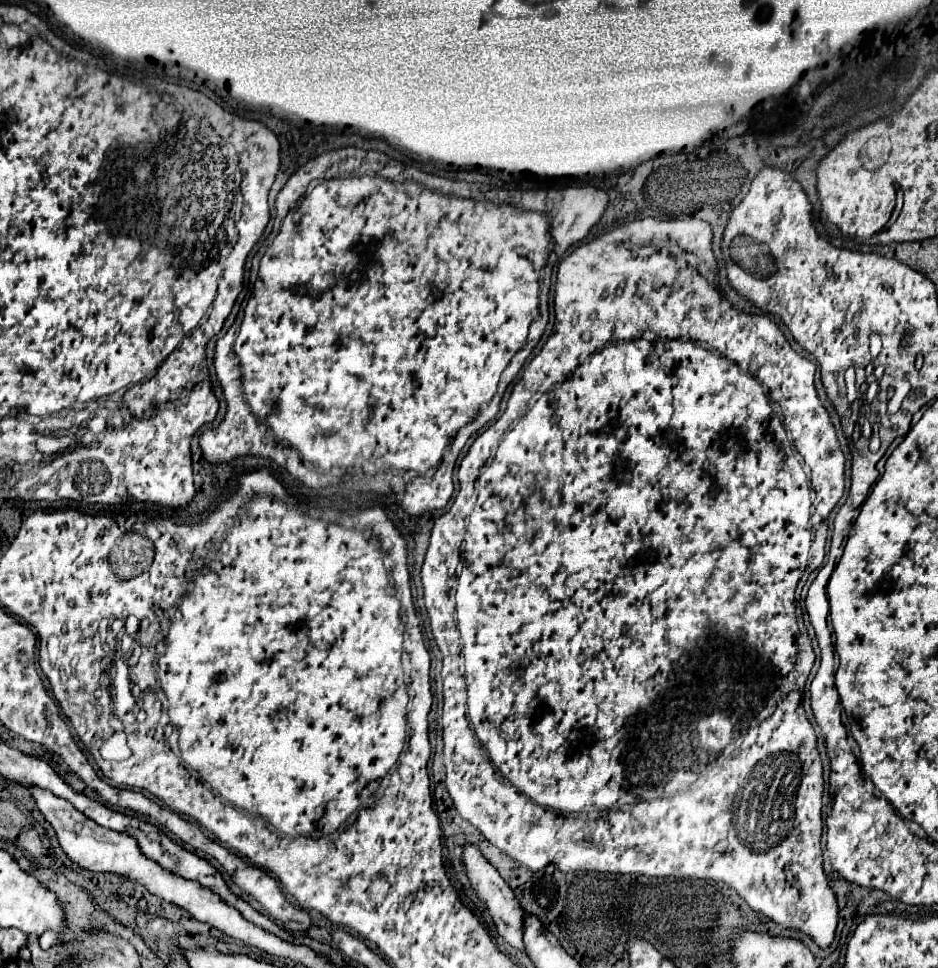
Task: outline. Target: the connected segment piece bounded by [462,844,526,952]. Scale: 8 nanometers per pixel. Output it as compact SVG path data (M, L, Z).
M468 844L464 846L464 866L466 866L466 872L468 872L468 878L472 882L472 888L478 892L478 896L486 902L492 918L494 918L494 924L498 928L498 934L514 948L518 948L520 952L524 952L524 942L522 942L522 930L524 930L524 918L526 918L526 912L522 910L520 902L516 900L514 892L510 890L510 886L500 878L498 870L482 858L482 852L478 850L478 846L474 844Z

